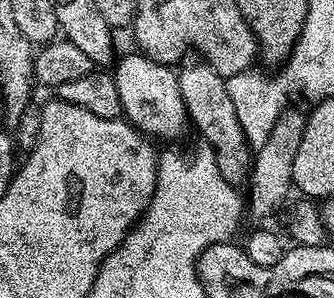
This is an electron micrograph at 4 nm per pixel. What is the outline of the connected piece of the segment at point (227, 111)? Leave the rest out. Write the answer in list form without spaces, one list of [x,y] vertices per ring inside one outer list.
[[[195,60],[181,64],[178,69],[178,87],[182,91],[182,103],[186,103],[188,120],[204,136],[201,138],[211,145],[212,154],[216,156],[216,165],[225,181],[243,182],[250,169],[250,146],[242,131],[242,125],[238,123],[238,111],[234,111],[228,82],[207,61]]]

